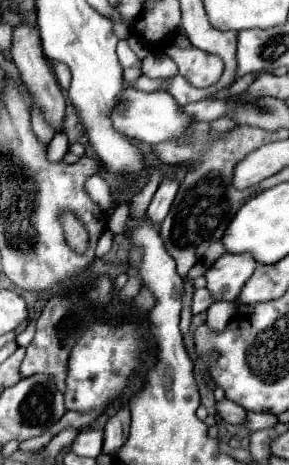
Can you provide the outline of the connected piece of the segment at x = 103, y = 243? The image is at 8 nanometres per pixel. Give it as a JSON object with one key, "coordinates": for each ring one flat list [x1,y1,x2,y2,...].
{"coordinates":[[106,229,100,236,97,243,97,247,95,250,95,256,97,258,102,258,106,255,106,253,109,252,112,247,112,240,113,234,108,229]]}

